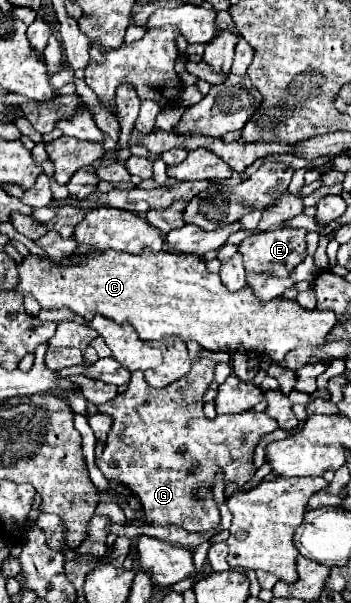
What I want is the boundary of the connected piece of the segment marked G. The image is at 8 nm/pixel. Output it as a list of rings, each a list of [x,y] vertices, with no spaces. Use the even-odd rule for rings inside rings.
[[[188,341],[186,346],[192,370],[182,380],[158,390],[144,382],[144,394],[118,394],[114,400],[98,406],[98,410],[110,414],[114,422],[96,466],[106,480],[118,480],[130,494],[138,496],[142,510],[152,524],[174,524],[188,532],[208,532],[220,524],[218,506],[212,494],[214,476],[224,472],[226,484],[246,484],[256,472],[256,444],[266,434],[278,430],[278,422],[266,416],[266,412],[254,410],[208,420],[202,412],[202,396],[214,382],[216,364],[228,362],[230,354],[214,356],[195,341]],[[200,488],[206,488],[208,494],[200,502],[194,502],[194,492]]]

